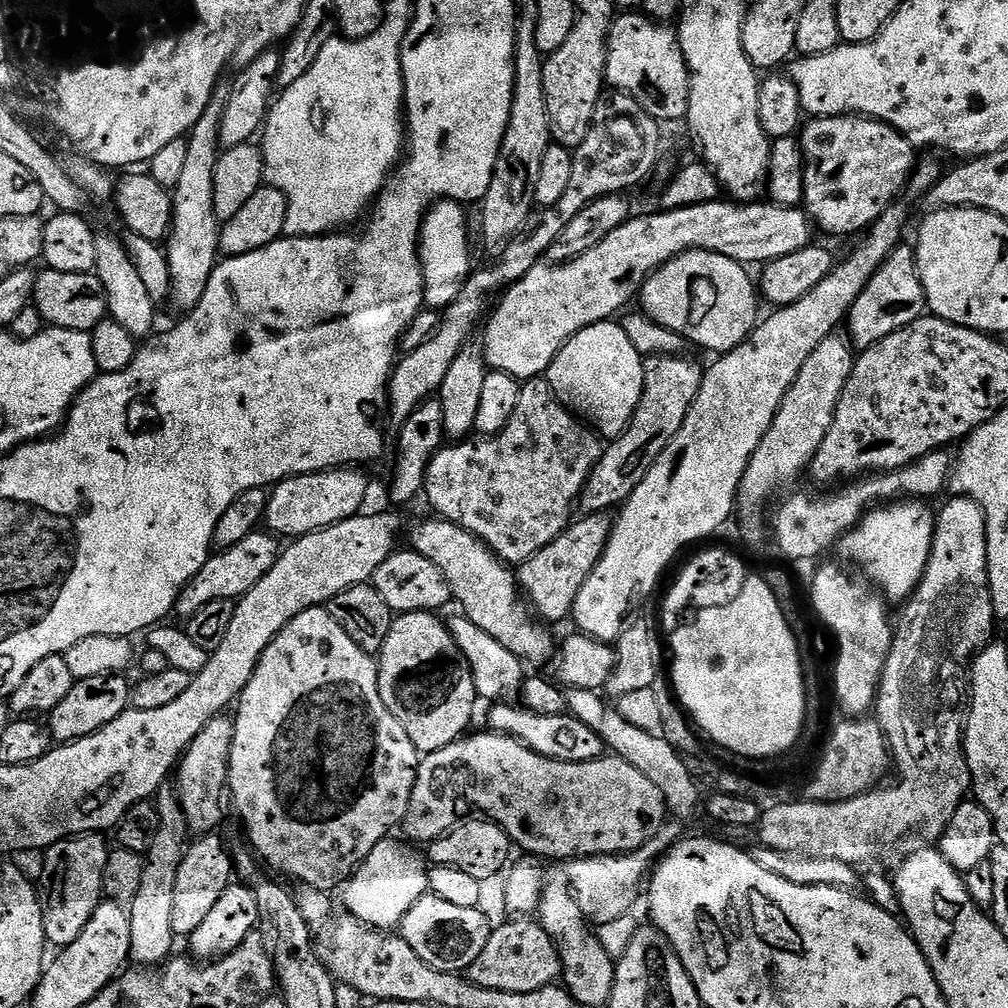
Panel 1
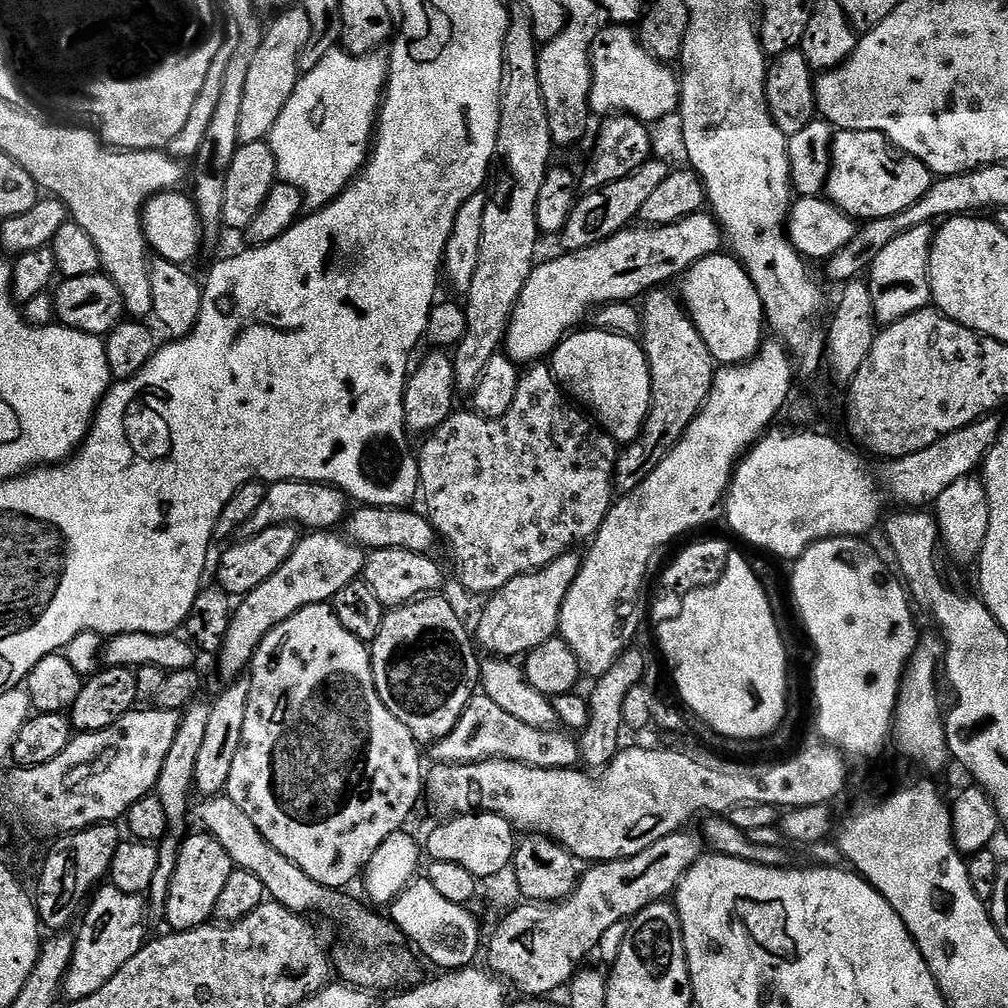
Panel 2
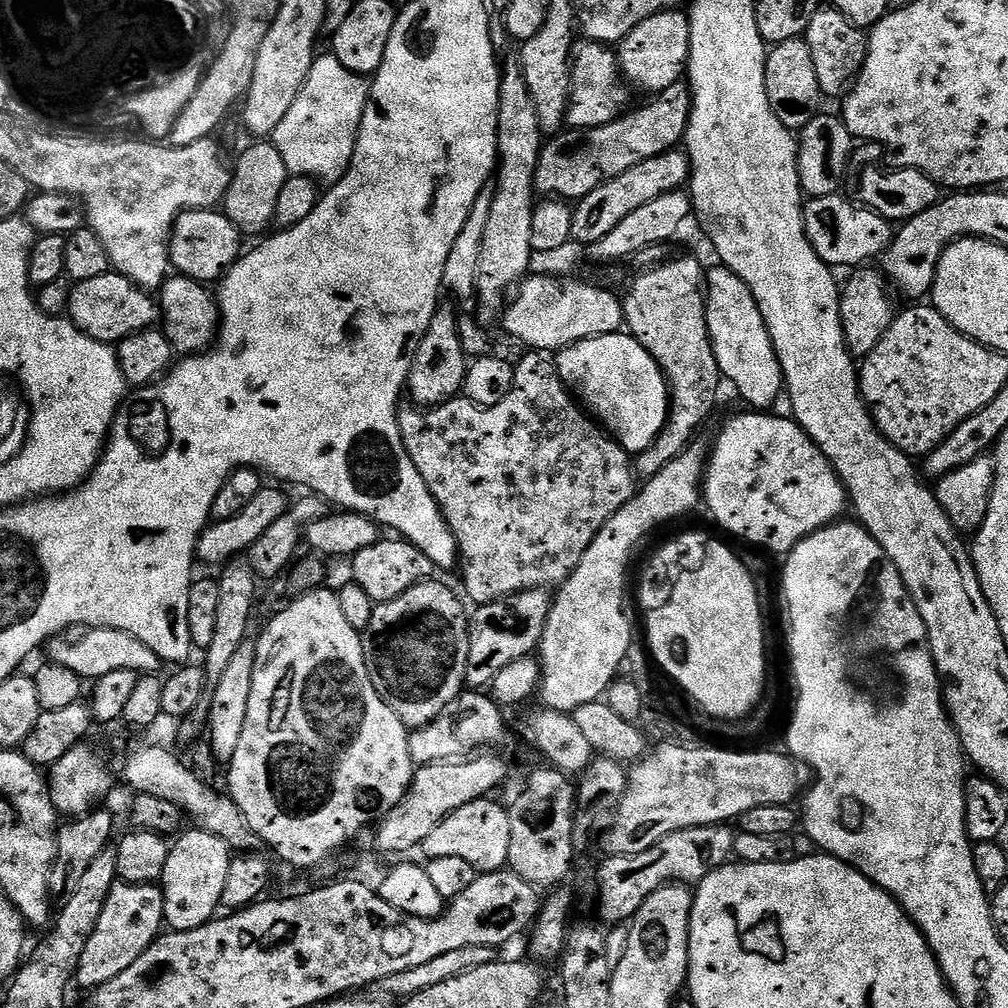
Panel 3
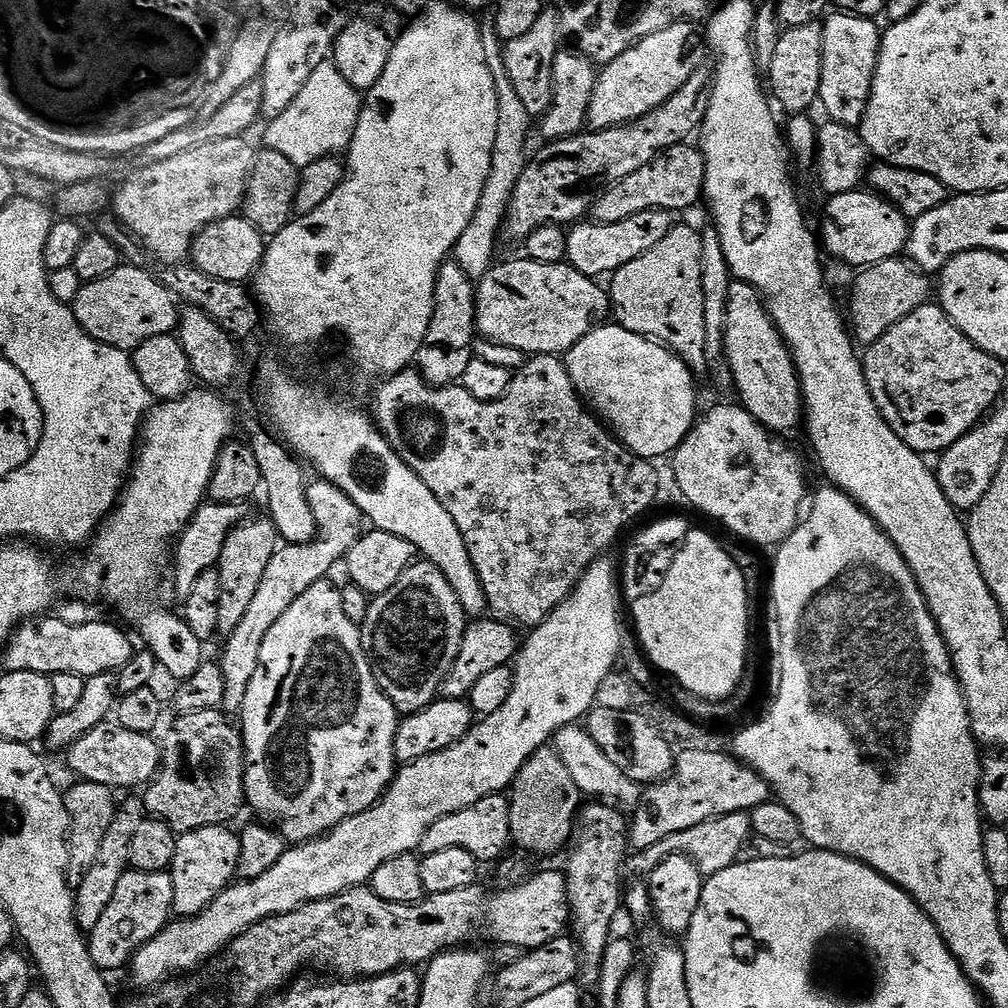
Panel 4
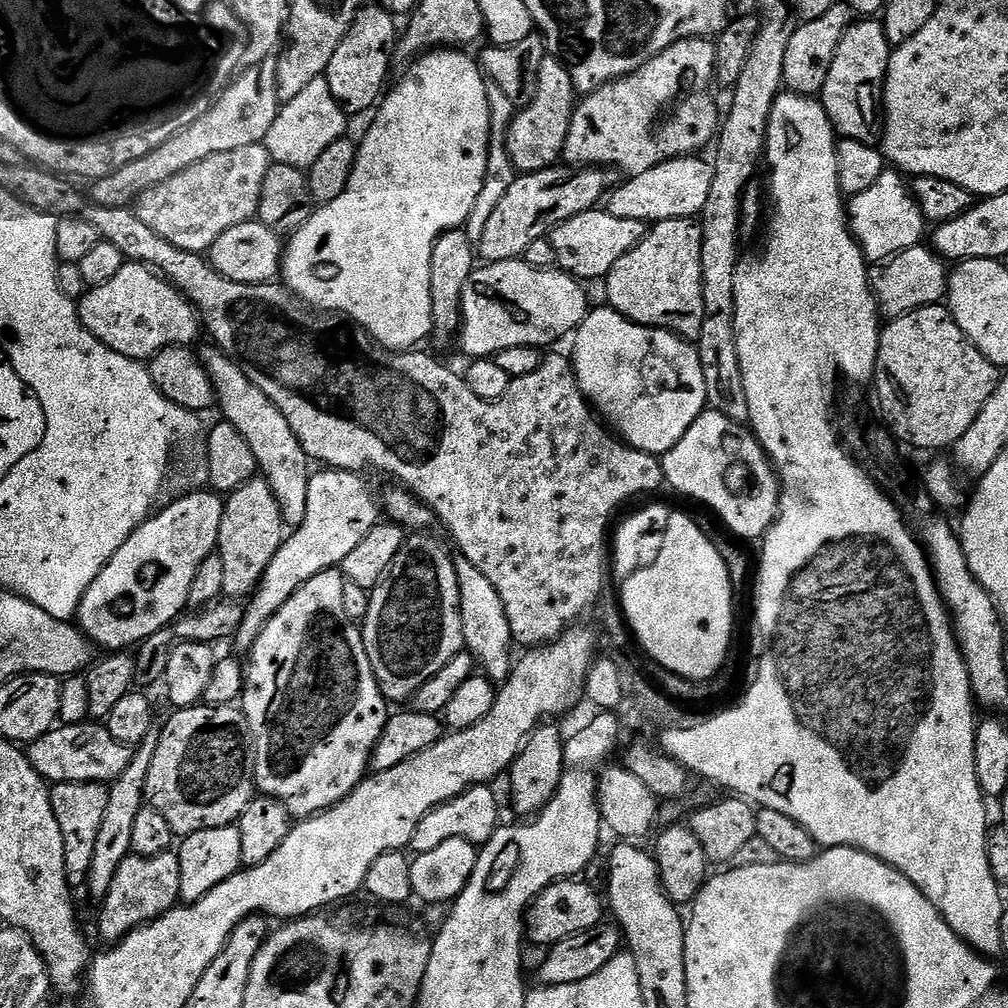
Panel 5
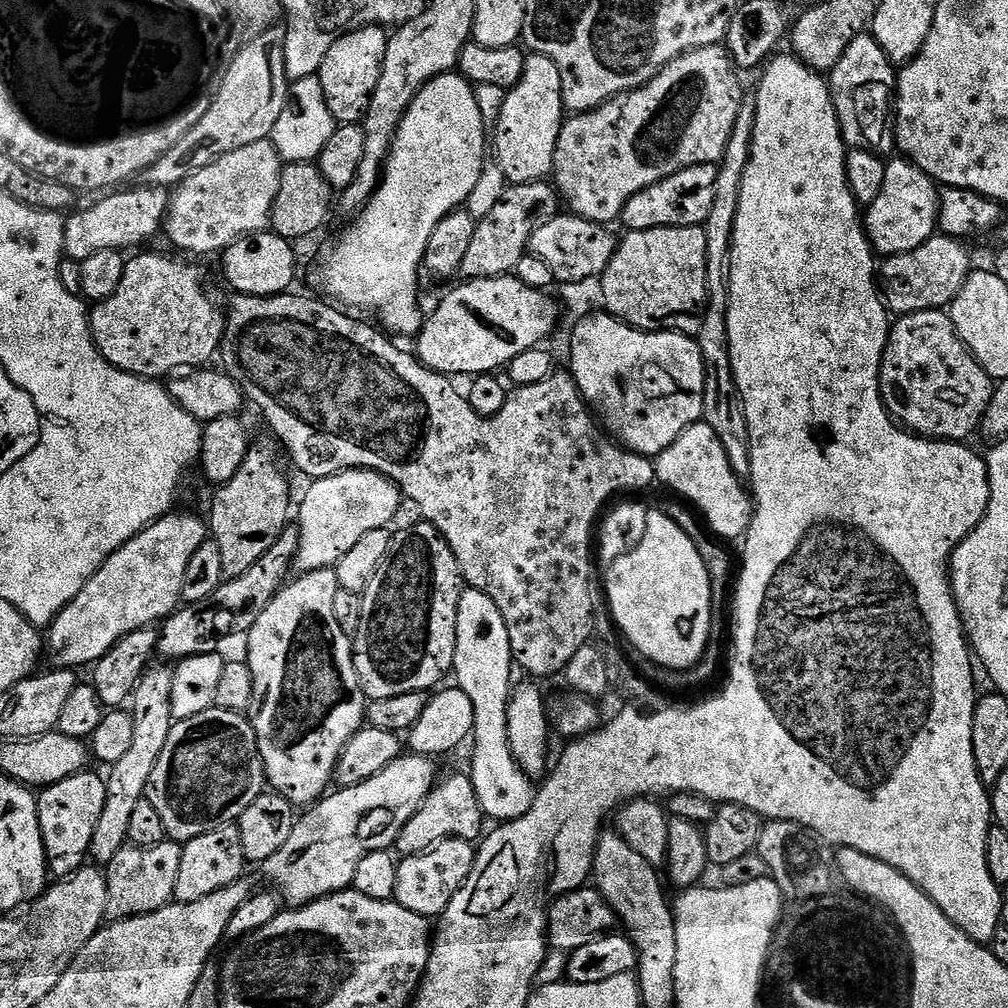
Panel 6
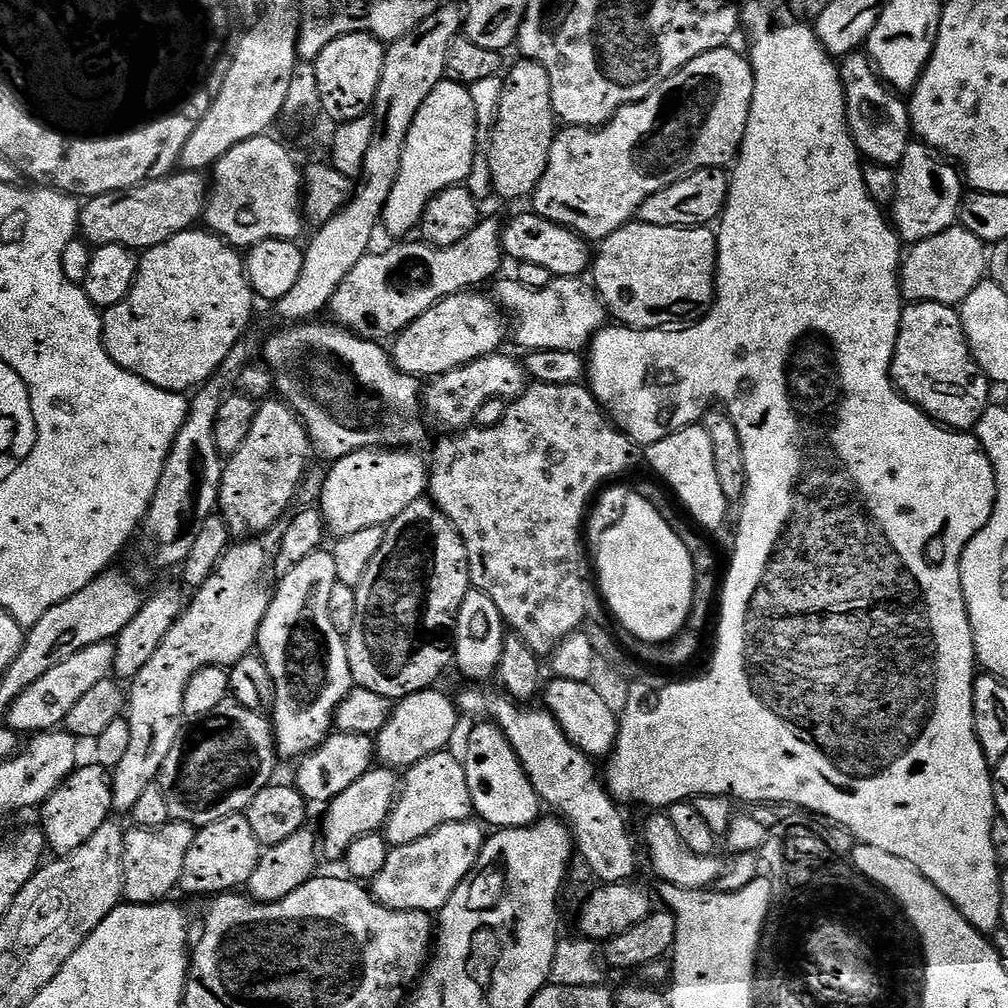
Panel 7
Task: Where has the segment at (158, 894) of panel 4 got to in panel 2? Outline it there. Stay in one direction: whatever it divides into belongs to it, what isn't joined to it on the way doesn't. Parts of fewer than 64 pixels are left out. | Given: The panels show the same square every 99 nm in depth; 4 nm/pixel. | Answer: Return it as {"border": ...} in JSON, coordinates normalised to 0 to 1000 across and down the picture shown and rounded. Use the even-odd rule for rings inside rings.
{"border":[[[110,879],[94,882],[93,892],[82,906],[83,914],[82,909],[78,914],[79,925],[74,926],[73,946],[63,971],[62,984],[68,993],[89,990],[93,982],[101,982],[101,978],[105,978],[105,974],[109,974],[109,970],[113,970],[113,966],[117,966],[117,962],[121,962],[121,958],[143,939],[143,905],[145,909],[143,889],[121,887],[121,883]]]}

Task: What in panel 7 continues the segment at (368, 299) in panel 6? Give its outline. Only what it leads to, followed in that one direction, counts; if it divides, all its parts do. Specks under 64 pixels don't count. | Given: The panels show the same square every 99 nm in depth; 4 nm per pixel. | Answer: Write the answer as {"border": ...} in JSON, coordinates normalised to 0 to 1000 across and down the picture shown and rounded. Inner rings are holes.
{"border":[[[441,77],[436,85],[429,90],[427,97],[419,101],[419,109],[411,117],[407,125],[407,133],[403,137],[403,145],[399,149],[399,169],[395,169],[395,181],[391,181],[391,188],[387,188],[385,202],[381,205],[379,215],[380,225],[386,226],[393,236],[401,236],[408,226],[412,227],[426,202],[437,193],[459,184],[463,180],[466,169],[470,165],[470,157],[474,154],[472,147],[472,131],[474,124],[470,113],[470,97],[466,97],[464,87],[450,79]]]}

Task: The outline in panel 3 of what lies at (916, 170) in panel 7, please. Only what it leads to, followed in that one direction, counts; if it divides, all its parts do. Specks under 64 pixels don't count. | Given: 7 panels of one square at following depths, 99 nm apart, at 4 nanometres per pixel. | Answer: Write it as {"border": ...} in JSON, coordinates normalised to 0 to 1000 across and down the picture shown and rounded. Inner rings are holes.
{"border":[[[833,192],[805,195],[798,203],[798,227],[800,236],[804,240],[804,244],[808,244],[812,256],[818,258],[822,264],[834,262],[835,265],[841,266],[840,268],[860,263],[862,260],[868,259],[865,258],[868,254],[869,257],[876,255],[877,249],[881,247],[887,233],[886,223],[878,214],[873,214],[867,207],[856,205]]]}

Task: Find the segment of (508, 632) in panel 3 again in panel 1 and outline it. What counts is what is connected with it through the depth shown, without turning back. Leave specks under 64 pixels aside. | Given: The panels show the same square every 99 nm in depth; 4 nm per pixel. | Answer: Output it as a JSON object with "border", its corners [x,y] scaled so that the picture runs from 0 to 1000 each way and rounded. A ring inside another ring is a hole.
{"border":[[[603,508],[576,511],[568,515],[563,524],[558,530],[554,530],[550,538],[546,538],[546,542],[538,542],[538,546],[534,546],[530,554],[511,564],[516,586],[522,592],[527,606],[537,616],[548,620],[555,615],[563,616],[566,612],[573,585],[581,581],[581,573],[585,573],[589,562],[593,562],[607,529],[608,519],[608,513]]]}

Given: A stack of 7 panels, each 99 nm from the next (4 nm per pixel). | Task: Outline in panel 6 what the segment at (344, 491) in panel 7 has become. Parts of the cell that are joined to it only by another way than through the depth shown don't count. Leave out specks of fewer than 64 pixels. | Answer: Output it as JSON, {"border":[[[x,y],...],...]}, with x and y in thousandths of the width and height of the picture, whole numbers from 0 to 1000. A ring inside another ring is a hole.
{"border":[[[350,462],[346,468],[335,466],[330,472],[321,472],[305,482],[302,497],[296,500],[298,542],[294,547],[292,563],[298,569],[320,563],[332,564],[339,550],[346,548],[359,535],[359,530],[385,524],[397,508],[397,482],[386,472],[368,464]]]}

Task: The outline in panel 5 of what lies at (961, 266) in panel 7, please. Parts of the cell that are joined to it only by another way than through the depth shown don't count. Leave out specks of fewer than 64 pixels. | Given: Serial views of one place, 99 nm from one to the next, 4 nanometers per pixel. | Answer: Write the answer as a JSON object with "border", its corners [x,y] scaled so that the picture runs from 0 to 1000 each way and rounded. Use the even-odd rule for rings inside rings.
{"border":[[[910,244],[885,255],[867,274],[867,293],[873,313],[889,317],[912,306],[934,301],[940,289],[942,273],[941,267],[937,265],[938,259],[921,244]]]}

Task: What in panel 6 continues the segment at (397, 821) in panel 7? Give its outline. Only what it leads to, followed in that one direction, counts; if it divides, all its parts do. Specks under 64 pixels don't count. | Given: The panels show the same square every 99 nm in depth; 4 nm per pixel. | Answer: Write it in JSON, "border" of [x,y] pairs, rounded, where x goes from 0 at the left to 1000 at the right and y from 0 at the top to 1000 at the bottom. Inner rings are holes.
{"border":[[[467,769],[444,770],[441,774],[439,771],[419,796],[419,800],[415,800],[411,812],[399,819],[399,827],[395,827],[391,841],[398,850],[403,850],[425,845],[438,833],[472,835],[481,824],[480,817],[482,818],[482,811],[474,800],[474,788],[470,788]]]}

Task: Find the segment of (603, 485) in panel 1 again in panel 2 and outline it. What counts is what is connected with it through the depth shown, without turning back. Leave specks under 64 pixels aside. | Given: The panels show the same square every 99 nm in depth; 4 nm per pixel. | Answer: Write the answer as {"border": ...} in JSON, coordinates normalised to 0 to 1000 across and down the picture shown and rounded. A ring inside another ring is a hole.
{"border":[[[648,288],[637,298],[637,344],[643,354],[647,376],[647,402],[634,435],[627,440],[618,441],[617,447],[612,451],[609,484],[615,490],[628,488],[633,482],[637,482],[637,478],[641,478],[641,474],[653,463],[657,454],[661,454],[663,447],[675,438],[677,431],[681,431],[685,419],[688,419],[688,415],[696,407],[712,368],[712,362],[702,349],[700,339],[696,339],[696,331],[692,331],[692,327],[687,322],[672,291],[659,289],[663,288]]]}

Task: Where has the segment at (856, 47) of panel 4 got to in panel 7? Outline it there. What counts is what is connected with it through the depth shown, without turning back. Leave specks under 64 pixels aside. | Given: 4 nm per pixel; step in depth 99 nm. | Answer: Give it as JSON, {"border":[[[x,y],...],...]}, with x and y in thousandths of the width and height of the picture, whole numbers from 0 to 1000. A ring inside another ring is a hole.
{"border":[[[850,50],[844,56],[836,57],[832,69],[833,79],[837,82],[841,130],[854,156],[867,163],[891,165],[895,161],[895,153],[899,153],[899,145],[907,135],[900,102],[874,79],[868,63],[856,51]]]}

